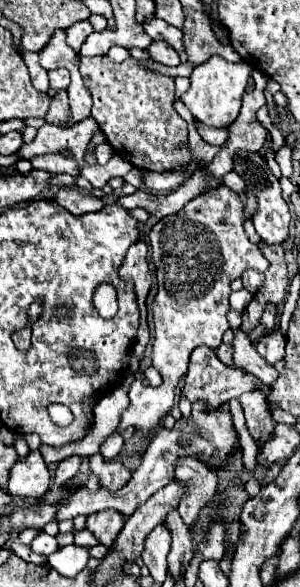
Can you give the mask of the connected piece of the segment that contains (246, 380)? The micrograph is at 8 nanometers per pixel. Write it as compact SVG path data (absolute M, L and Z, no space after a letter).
M197 346L193 352L191 352L191 362L189 362L189 372L187 372L187 382L185 382L185 388L183 388L183 396L189 398L189 402L195 402L195 400L205 400L207 404L213 404L213 408L217 408L217 404L221 402L229 402L233 398L239 398L241 394L245 392L253 392L253 390L261 390L265 394L269 394L269 386L261 384L259 378L255 378L253 374L247 374L239 368L229 368L225 366L213 348L209 346Z

